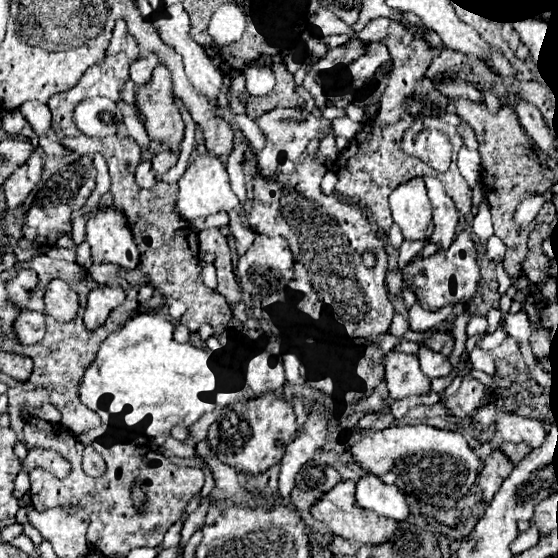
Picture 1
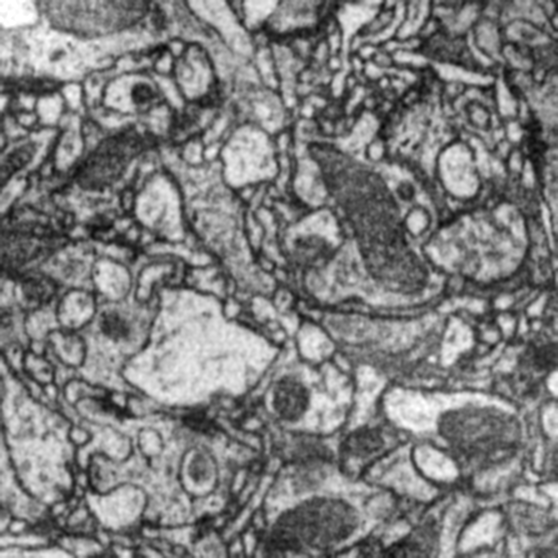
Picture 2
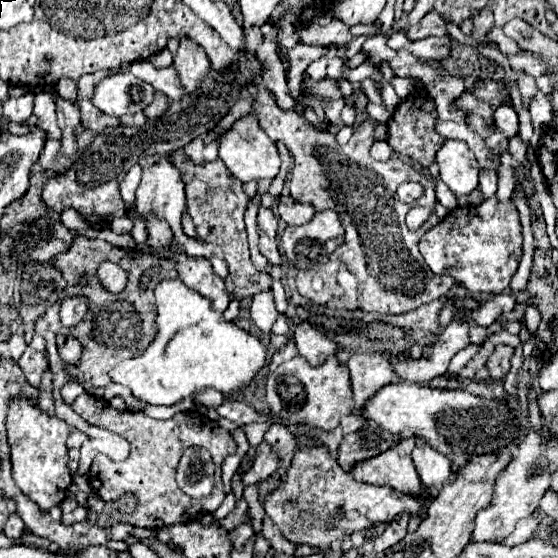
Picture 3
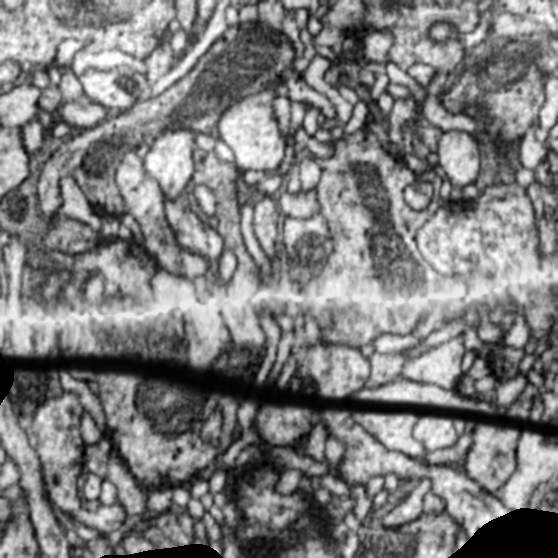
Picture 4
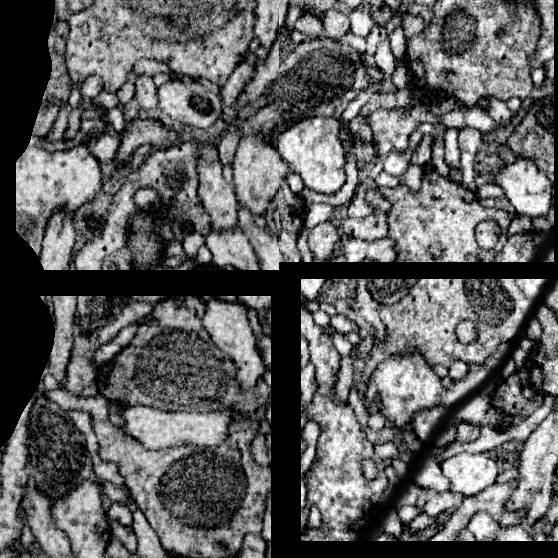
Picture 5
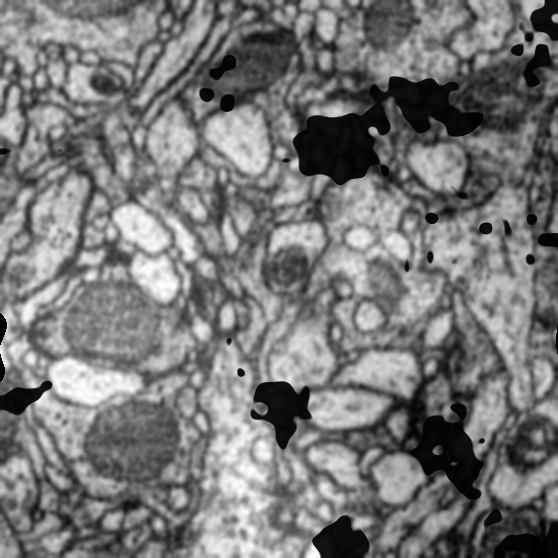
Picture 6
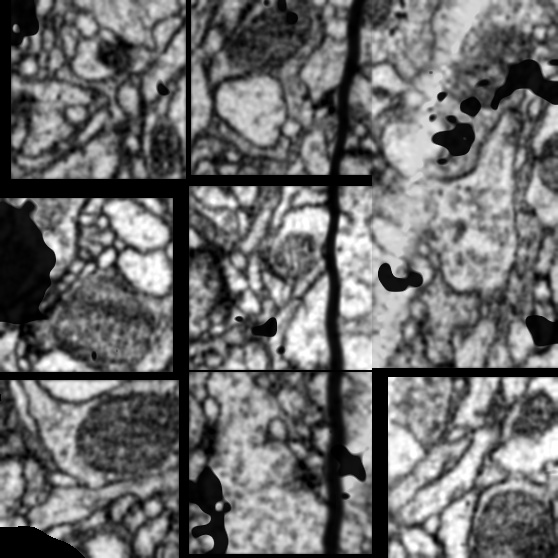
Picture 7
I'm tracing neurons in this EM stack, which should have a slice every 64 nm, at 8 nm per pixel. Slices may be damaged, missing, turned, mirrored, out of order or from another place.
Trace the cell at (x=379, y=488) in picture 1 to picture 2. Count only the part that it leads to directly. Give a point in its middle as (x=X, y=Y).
(x=433, y=463)

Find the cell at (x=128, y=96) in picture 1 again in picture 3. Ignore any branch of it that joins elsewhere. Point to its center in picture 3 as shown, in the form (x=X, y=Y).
(x=164, y=59)

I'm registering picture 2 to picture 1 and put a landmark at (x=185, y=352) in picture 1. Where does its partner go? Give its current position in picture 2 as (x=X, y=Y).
(x=237, y=326)

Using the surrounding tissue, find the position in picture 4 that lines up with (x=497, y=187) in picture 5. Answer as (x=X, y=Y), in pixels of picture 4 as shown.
(x=427, y=155)

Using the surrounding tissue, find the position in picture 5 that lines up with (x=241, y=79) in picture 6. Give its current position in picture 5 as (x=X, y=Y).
(x=312, y=91)

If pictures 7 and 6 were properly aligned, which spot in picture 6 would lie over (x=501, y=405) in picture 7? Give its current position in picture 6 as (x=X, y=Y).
(x=503, y=429)

